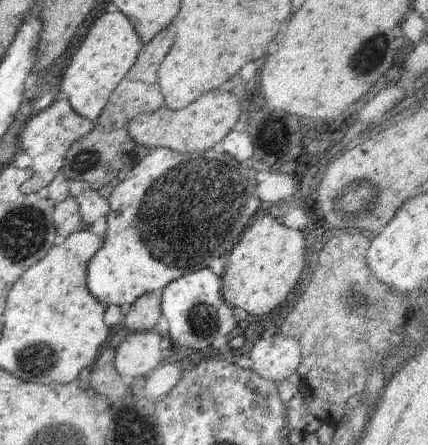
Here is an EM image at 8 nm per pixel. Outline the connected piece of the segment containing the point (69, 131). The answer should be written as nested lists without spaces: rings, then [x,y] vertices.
[[[54,98],[47,107],[39,107],[31,119],[32,121],[28,121],[22,131],[18,145],[18,151],[28,154],[33,161],[31,168],[34,175],[20,186],[20,191],[26,194],[38,192],[46,187],[61,172],[70,146],[78,139],[88,136],[95,128],[95,123],[78,115],[66,98],[63,100]]]

